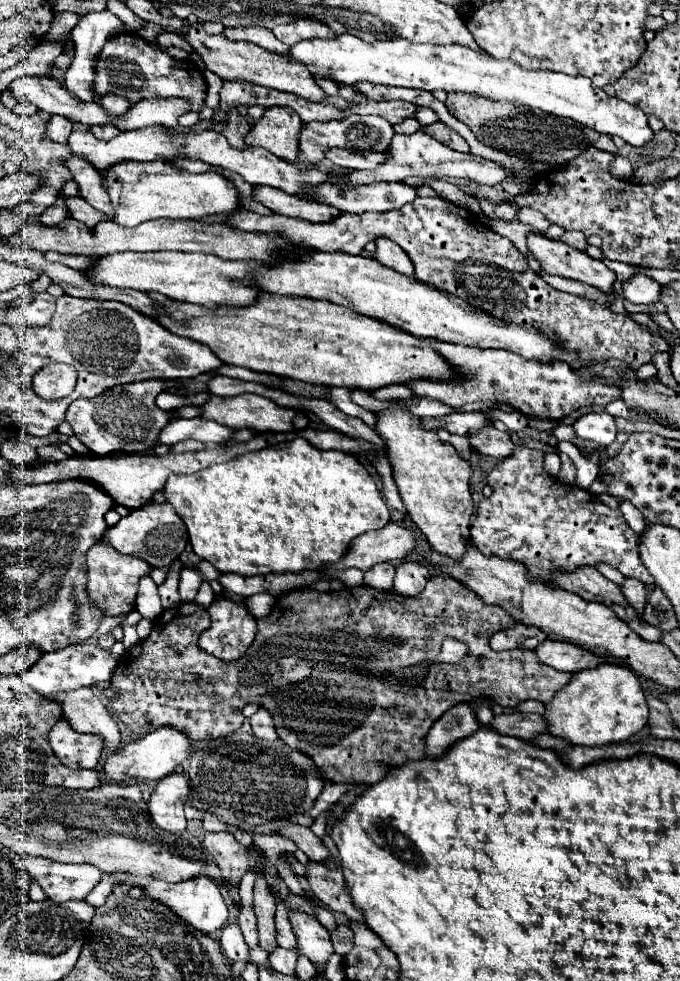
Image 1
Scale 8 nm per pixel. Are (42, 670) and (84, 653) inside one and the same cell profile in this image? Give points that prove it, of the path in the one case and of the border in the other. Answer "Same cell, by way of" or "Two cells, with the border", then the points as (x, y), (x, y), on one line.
Same cell, by way of (73, 651)

